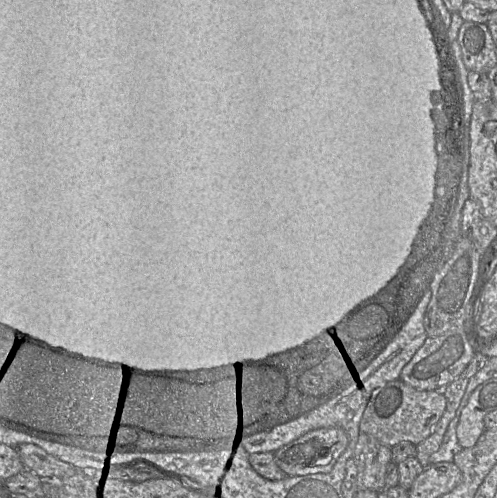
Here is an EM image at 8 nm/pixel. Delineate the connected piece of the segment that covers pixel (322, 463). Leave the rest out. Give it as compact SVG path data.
M319 428L283 446L274 455L287 477L329 473L348 443L348 436L342 428Z

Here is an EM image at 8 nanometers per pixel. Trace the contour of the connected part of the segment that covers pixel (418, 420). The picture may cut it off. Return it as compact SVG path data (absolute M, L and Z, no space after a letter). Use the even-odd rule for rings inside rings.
M400 379L388 382L369 398L363 411L359 429L380 443L394 447L401 442L418 445L426 440L447 407L442 391L417 390Z

